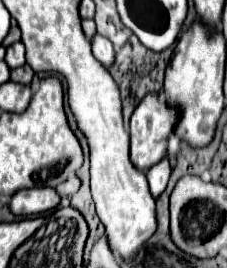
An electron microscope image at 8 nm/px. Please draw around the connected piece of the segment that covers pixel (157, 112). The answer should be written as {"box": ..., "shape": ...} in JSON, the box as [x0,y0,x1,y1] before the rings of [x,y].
{"box":[130,93,180,169],"shape":[[[148,93],[130,117],[130,157],[138,169],[150,169],[168,153],[168,137],[174,133],[180,109],[160,101],[158,93]]]}

